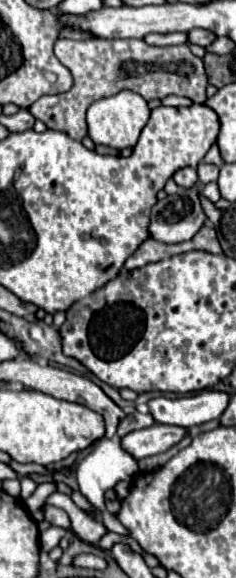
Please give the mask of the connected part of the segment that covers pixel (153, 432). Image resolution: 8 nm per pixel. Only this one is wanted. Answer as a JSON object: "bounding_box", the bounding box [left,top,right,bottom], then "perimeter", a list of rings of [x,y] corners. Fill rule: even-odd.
{"bounding_box":[121,425,187,461],"perimeter":[[[151,425],[121,437],[121,447],[137,461],[163,453],[185,437],[187,429],[175,425]]]}

